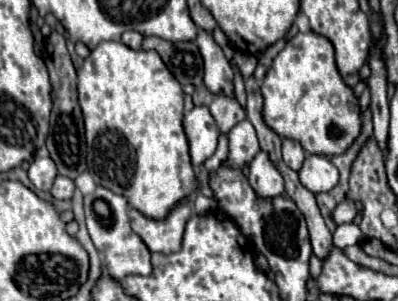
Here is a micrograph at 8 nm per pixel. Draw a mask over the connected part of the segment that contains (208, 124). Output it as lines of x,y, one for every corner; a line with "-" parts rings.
194,106
194,110
184,114
184,130
190,142
192,164
200,166
210,158
218,144
218,126
206,106

